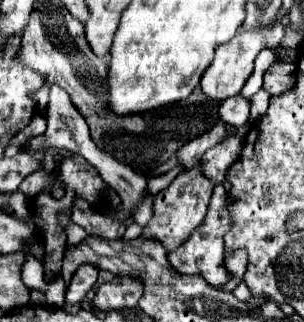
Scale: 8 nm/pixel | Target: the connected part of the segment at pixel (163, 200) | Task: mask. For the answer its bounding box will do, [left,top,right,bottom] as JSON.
[142,164,216,252]

